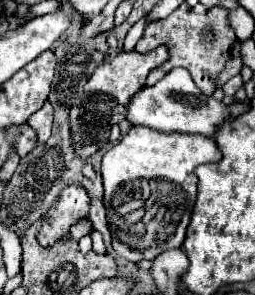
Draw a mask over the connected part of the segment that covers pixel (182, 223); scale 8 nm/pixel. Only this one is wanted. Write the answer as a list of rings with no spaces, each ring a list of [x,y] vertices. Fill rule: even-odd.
[[[142,125],[132,127],[102,159],[104,205],[114,251],[138,263],[180,247],[196,201],[198,177],[194,169],[220,159],[222,153],[212,137],[162,133]]]

